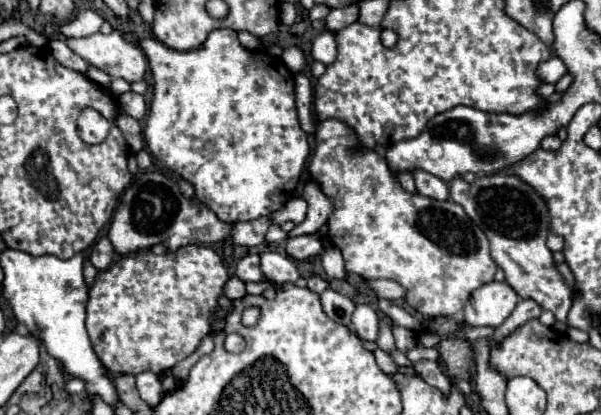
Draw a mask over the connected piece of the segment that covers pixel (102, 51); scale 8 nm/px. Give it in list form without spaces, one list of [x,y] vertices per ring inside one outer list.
[[[113,30],[111,34],[97,32],[87,38],[69,38],[67,46],[111,78],[139,82],[145,78],[149,68],[143,50],[137,44],[127,42],[119,30]]]

